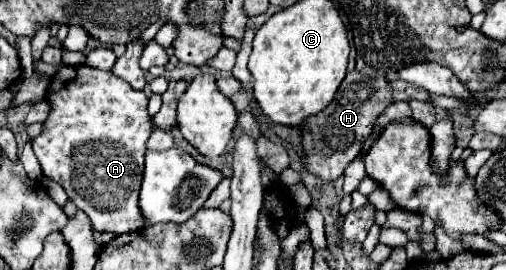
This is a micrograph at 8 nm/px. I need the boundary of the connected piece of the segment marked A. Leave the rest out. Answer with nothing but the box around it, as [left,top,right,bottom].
[31,64,151,234]

